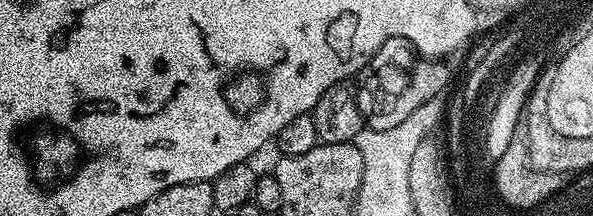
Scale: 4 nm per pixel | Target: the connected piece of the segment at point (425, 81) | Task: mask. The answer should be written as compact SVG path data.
M393 37L385 41L385 45L381 45L381 49L377 49L371 58L369 69L362 72L355 91L355 100L359 102L366 126L372 131L393 129L401 125L409 113L421 109L425 101L436 98L447 83L447 71L443 65L420 55L408 39Z

